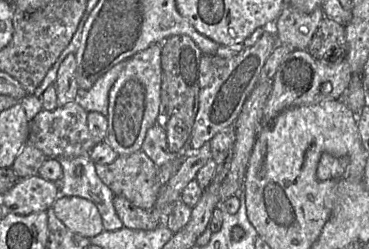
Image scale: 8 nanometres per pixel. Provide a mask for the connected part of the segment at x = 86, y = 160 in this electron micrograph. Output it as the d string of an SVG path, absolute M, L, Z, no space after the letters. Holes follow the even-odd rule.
M89 153L56 159L62 167L61 178L54 181L59 195L77 196L93 202L100 213L104 230L118 231L124 228L114 207L114 194L98 177ZM77 166L82 167L81 176L75 174Z

